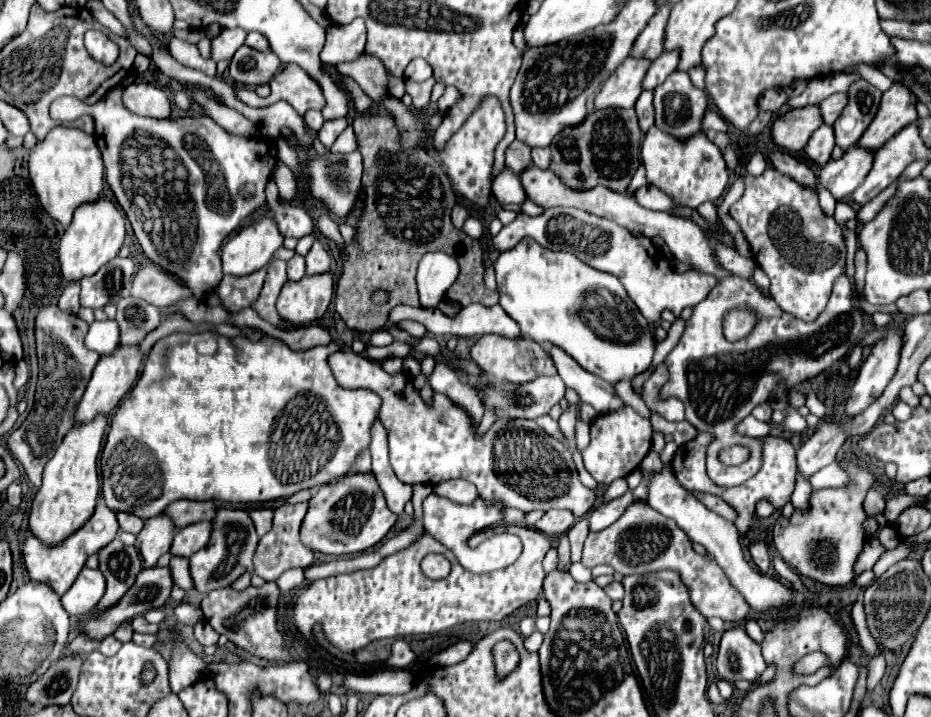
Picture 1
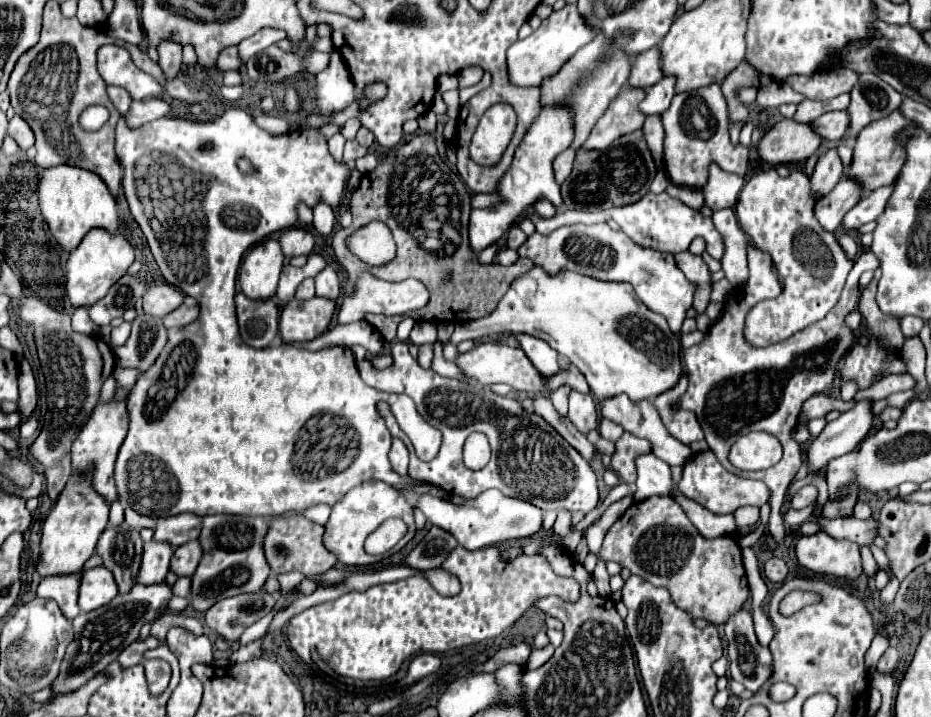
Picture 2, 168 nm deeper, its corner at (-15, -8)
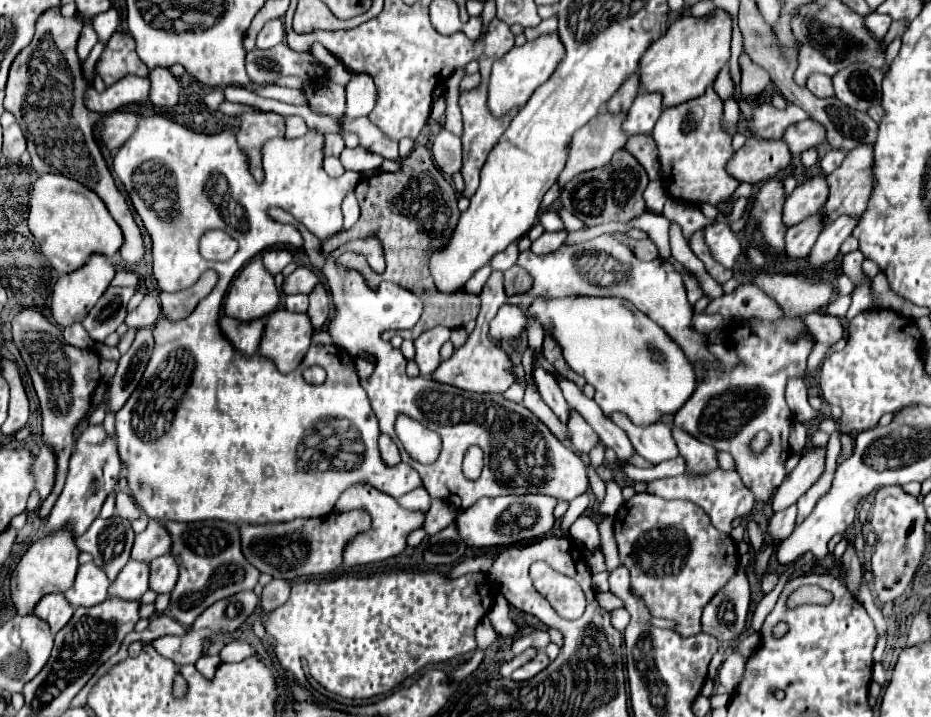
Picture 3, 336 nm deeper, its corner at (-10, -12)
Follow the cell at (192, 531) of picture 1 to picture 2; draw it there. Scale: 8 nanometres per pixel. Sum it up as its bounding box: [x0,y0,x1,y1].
[171,541,201,577]

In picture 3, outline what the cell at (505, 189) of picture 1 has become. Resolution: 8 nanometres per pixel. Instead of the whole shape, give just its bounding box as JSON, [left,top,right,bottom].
[540,209,564,231]

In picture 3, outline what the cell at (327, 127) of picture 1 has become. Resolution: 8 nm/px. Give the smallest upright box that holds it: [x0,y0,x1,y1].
[340,147,382,171]

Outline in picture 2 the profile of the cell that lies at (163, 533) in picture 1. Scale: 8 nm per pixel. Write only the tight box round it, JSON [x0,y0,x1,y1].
[137,541,173,585]

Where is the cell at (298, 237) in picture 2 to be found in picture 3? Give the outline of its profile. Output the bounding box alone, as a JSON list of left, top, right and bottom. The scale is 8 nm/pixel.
[262,247,294,275]

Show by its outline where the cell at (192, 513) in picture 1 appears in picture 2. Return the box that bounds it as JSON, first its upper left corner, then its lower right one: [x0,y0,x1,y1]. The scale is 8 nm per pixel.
[153,513,201,547]

